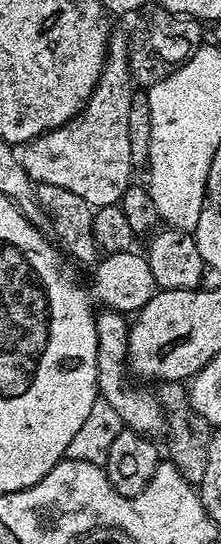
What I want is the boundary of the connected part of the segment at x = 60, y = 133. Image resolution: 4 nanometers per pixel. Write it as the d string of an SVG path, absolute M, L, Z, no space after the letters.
M113 31L108 38L108 54L104 57L104 69L83 110L73 120L67 120L62 126L43 132L35 140L23 145L22 165L29 178L36 184L62 186L62 190L78 194L78 198L91 204L93 209L119 204L134 180L134 165L130 158L130 126L126 123L130 118L130 102L134 91L132 80L134 81L134 73L130 51L128 52L128 40L122 33Z

